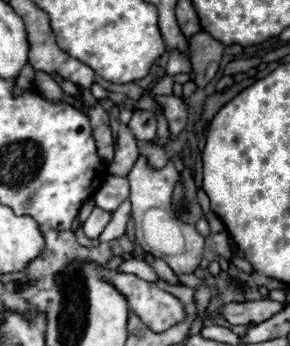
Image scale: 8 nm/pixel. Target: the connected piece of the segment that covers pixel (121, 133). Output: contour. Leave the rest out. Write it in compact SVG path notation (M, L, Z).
M112 120L112 132L116 142L116 154L114 154L114 160L108 164L108 172L114 176L126 176L138 158L136 138L132 136L126 124L114 122L114 120Z

